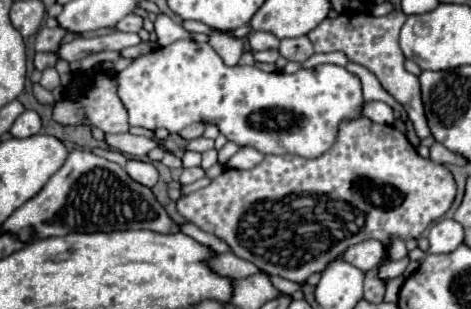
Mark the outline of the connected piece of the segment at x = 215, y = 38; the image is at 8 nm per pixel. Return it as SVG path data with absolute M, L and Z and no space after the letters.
M211 31L209 33L209 45L219 53L219 57L223 59L225 65L233 67L239 63L241 55L243 55L245 39L235 37L229 31Z

